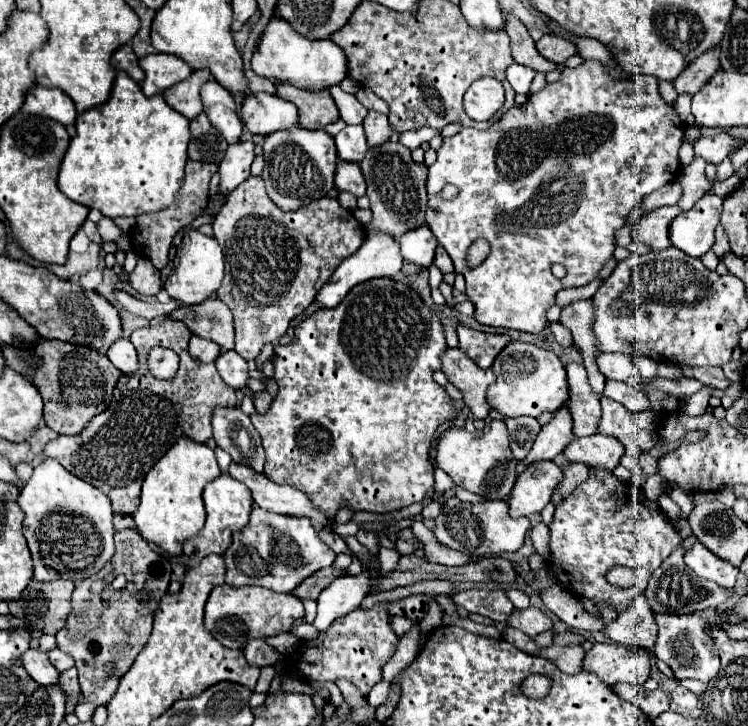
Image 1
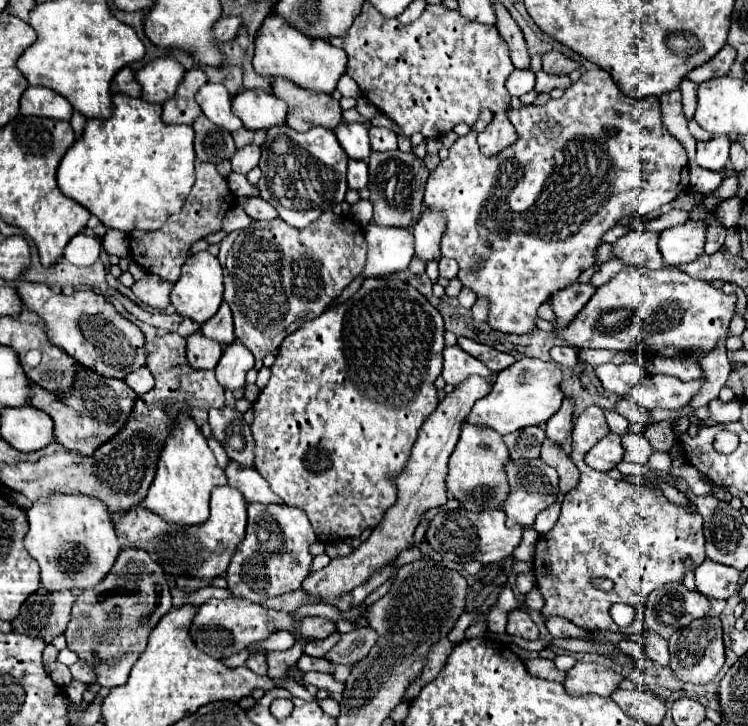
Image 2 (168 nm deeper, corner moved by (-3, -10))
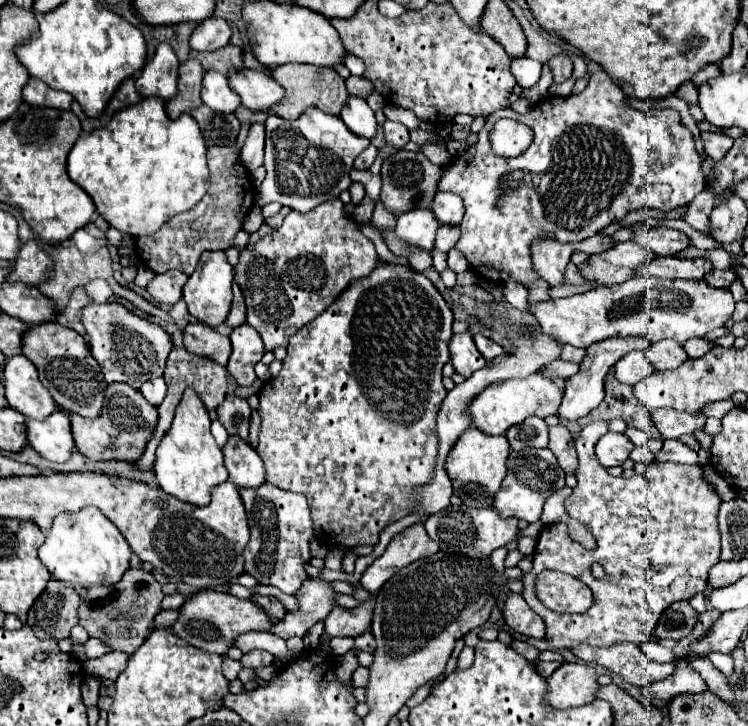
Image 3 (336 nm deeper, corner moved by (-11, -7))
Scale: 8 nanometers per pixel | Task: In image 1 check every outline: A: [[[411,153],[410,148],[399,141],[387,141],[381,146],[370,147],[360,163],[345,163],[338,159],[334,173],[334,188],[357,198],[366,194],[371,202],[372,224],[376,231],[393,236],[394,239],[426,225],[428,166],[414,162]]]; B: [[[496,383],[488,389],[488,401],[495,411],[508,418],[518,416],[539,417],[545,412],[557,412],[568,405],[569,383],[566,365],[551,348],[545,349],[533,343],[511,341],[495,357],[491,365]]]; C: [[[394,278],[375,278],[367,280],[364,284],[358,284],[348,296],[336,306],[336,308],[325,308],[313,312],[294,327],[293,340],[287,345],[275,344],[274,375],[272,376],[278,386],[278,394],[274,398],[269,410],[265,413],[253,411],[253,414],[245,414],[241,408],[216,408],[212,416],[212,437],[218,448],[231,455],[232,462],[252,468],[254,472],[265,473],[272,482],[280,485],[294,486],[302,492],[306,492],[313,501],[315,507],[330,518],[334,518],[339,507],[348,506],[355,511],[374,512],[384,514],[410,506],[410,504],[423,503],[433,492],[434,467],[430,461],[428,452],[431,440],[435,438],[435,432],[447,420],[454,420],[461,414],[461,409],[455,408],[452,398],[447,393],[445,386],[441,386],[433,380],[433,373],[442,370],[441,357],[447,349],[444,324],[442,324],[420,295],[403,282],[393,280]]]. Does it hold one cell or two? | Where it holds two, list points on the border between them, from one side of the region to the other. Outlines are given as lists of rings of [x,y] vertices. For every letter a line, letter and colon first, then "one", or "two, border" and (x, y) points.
A: two, border (360, 163), (359, 167), (365, 183), (366, 193)
B: one
C: two, border (250, 415), (250, 422), (261, 440), (265, 455), (264, 472)

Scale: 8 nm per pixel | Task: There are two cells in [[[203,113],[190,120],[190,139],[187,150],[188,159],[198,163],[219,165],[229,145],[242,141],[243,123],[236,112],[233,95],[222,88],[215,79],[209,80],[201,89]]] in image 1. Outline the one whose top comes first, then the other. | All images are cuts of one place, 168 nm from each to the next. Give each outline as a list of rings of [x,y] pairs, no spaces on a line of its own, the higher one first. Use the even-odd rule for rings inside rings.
[[[215,79],[209,80],[201,89],[203,113],[209,123],[216,128],[227,144],[233,145],[242,141],[243,123],[236,112],[233,95],[222,88]]]
[[[201,113],[190,120],[188,159],[198,163],[219,165],[228,147],[229,144],[225,138],[209,123],[205,113]]]

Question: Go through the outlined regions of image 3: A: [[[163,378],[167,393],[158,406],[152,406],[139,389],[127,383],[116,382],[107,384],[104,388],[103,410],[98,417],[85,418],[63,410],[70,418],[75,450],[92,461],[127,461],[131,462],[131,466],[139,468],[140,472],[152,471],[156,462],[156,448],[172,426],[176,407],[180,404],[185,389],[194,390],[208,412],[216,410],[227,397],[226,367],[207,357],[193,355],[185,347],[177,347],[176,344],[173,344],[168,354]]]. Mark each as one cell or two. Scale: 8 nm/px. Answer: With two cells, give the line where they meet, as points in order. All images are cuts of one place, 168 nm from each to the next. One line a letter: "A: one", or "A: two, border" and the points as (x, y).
A: two, border (157, 406), (157, 420), (151, 436), (140, 456), (131, 462)

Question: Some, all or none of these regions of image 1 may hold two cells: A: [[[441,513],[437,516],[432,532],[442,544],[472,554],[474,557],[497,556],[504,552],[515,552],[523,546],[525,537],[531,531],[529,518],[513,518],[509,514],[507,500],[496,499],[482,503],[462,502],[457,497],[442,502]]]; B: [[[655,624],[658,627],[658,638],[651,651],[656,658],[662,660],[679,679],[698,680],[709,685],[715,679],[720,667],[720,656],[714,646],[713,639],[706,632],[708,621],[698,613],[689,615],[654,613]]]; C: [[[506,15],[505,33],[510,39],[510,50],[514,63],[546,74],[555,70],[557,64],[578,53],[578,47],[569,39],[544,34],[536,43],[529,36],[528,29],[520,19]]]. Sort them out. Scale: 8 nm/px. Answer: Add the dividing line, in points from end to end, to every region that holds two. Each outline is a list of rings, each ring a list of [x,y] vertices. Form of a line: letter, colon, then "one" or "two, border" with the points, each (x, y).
A: one
B: one
C: two, border (536, 43), (535, 48), (546, 59), (550, 59), (556, 64)

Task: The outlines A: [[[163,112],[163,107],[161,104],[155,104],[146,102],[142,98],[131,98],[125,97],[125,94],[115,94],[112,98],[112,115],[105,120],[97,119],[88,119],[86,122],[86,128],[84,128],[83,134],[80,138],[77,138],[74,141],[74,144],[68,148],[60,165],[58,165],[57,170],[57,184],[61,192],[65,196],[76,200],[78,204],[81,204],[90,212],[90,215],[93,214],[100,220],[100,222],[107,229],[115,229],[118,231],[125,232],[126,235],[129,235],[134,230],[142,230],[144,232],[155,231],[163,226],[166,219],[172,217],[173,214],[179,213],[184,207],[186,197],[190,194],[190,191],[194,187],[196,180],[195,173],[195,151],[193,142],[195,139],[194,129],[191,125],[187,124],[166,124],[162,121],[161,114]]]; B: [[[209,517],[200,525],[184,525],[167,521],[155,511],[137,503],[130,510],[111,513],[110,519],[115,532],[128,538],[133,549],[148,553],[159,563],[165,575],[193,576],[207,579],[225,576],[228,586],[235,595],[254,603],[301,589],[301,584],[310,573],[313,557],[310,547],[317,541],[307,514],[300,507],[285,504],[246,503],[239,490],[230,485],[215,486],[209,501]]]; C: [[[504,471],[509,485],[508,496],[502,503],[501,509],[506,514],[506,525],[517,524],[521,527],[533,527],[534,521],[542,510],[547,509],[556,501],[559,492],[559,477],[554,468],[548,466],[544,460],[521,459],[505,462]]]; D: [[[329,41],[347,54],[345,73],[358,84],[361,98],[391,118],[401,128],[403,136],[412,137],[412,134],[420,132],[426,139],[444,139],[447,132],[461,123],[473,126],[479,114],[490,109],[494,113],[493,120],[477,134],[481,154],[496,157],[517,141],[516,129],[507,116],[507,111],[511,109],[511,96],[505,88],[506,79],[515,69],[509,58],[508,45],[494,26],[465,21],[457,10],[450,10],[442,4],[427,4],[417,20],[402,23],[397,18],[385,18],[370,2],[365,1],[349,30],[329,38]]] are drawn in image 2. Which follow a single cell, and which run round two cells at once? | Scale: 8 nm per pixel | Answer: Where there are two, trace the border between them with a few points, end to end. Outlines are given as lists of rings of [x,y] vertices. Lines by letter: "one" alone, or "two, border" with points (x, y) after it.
A: one
B: two, border (247, 503), (245, 506), (246, 523), (244, 537), (231, 555), (224, 575)
C: one
D: one

